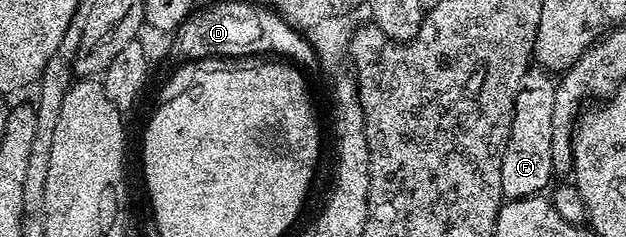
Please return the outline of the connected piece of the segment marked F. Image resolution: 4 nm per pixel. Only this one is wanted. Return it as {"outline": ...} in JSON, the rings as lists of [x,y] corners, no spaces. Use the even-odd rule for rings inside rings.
{"outline":[[[540,68],[530,69],[523,76],[521,87],[515,96],[511,132],[507,136],[503,152],[501,192],[506,199],[532,198],[550,189],[554,181],[552,178],[555,178],[551,156],[551,114],[554,108],[554,79]]]}

